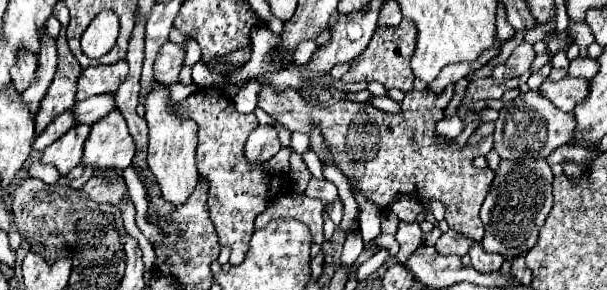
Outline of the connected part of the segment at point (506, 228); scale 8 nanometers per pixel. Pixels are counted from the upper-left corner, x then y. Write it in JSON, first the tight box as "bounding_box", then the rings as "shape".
{"bounding_box":[481,160,553,258],"shape":[[[501,160],[495,180],[481,206],[481,220],[485,236],[481,246],[487,252],[497,252],[505,258],[517,258],[525,254],[537,240],[549,212],[553,208],[553,174],[547,160]]]}

